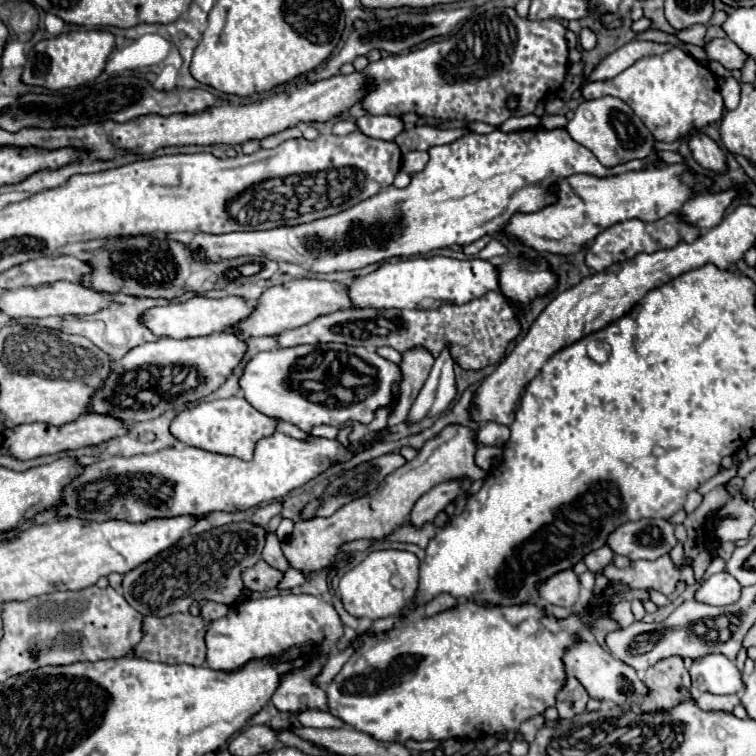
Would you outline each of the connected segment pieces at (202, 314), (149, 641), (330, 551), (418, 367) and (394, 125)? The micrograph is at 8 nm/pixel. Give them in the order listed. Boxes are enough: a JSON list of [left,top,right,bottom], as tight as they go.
[[142,296,254,338],[134,602,228,666],[282,426,488,578],[388,350,434,427],[356,116,404,140]]

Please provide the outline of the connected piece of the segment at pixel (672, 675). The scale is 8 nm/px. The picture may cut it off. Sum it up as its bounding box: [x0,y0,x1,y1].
[642,658,690,714]

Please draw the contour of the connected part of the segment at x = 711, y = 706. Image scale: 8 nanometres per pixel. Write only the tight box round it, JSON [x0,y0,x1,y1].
[692,690,740,712]

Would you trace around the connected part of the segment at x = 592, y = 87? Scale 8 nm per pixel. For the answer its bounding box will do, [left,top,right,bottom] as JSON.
[582,48,724,142]

